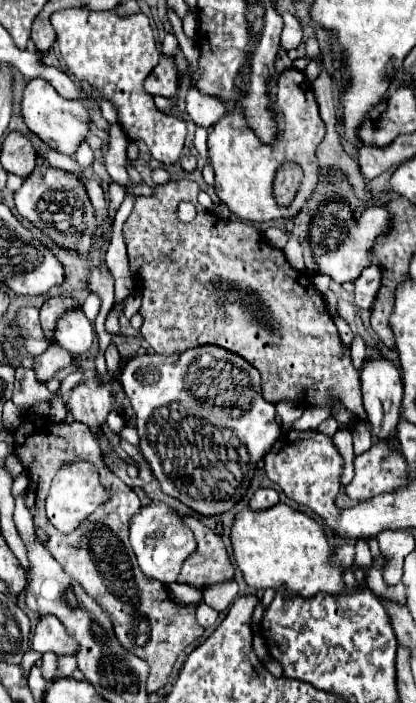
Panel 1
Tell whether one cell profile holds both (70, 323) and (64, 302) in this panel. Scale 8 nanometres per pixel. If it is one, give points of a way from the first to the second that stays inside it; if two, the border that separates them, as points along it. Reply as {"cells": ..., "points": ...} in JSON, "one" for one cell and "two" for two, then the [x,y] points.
{"cells":"two","points":[[54,343],[56,323],[67,312],[69,312],[69,310],[75,309],[77,308],[77,306]]}

